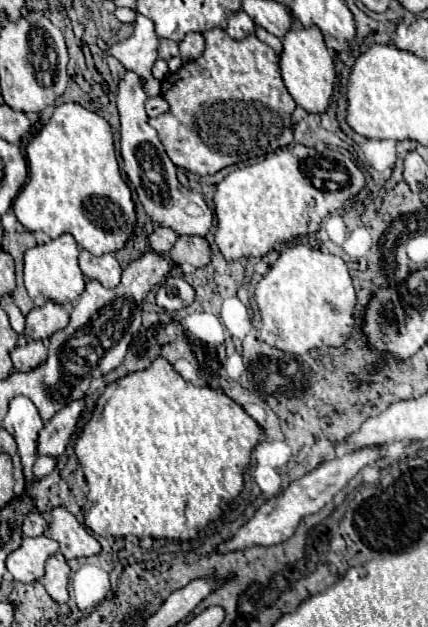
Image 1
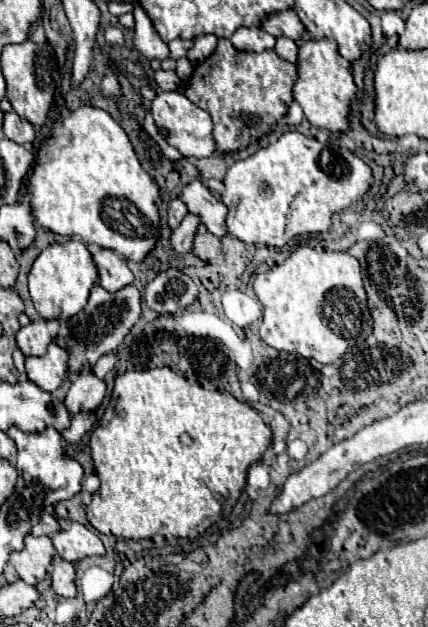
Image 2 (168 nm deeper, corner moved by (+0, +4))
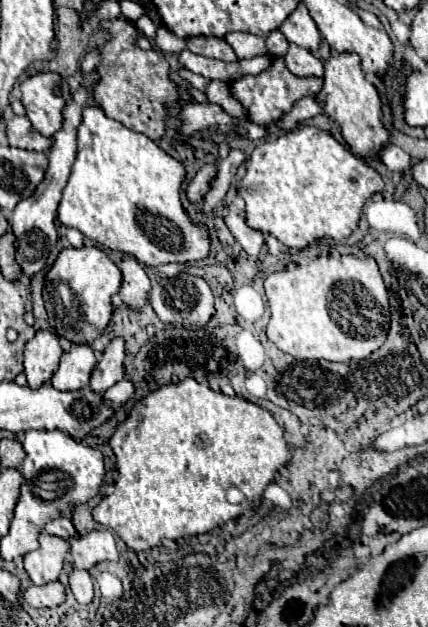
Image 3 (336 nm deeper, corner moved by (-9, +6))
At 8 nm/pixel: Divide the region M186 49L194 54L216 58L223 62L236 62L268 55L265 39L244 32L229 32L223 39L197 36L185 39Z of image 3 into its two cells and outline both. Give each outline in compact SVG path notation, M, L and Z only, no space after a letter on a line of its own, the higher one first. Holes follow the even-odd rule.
M229 32L224 38L238 59L251 59L268 55L265 39L244 32Z
M197 36L185 39L186 49L194 54L216 58L223 62L239 60L231 46L221 38Z

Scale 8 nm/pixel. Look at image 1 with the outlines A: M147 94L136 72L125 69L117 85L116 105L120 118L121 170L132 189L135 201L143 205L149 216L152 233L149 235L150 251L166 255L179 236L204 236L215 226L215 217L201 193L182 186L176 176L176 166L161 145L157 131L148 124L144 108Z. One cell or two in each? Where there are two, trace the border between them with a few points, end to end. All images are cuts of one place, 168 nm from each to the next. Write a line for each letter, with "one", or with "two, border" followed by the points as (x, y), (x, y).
A: two, border (153, 228), (155, 226), (169, 227), (178, 236)

